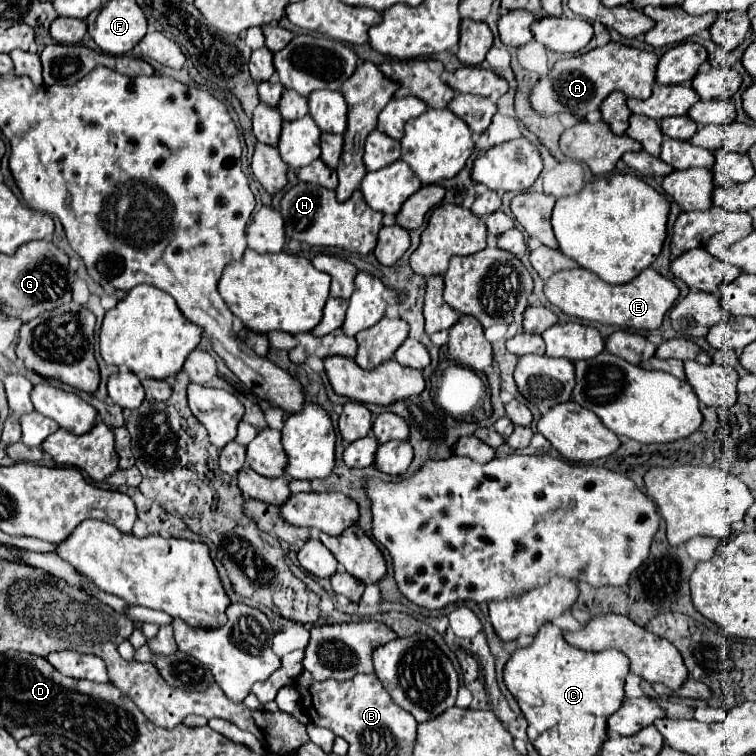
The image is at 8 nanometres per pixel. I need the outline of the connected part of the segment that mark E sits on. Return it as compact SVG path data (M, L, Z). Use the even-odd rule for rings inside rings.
M577 267L577 269L555 273L545 283L545 297L563 313L585 319L585 321L651 331L661 327L663 317L669 313L669 309L679 297L679 289L671 279L659 275L651 267L641 271L631 283L623 283L623 285L609 285L601 281L593 271Z

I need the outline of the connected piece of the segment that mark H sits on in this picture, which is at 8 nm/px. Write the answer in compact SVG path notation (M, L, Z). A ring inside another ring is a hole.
M303 183L289 187L281 199L281 215L285 221L285 233L289 239L297 239L309 245L329 245L341 247L351 253L367 255L377 245L377 233L383 227L383 213L373 211L365 201L363 193L355 191L351 199L339 203L335 199L335 191L323 189L321 185Z

